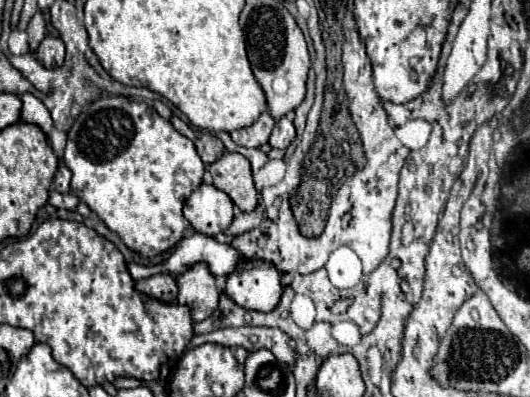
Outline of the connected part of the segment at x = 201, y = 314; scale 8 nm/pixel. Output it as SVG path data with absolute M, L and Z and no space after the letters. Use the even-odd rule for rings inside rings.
M206 263L192 265L176 279L176 283L177 303L190 307L194 321L204 321L214 313L220 291L216 287L216 277L206 267Z

